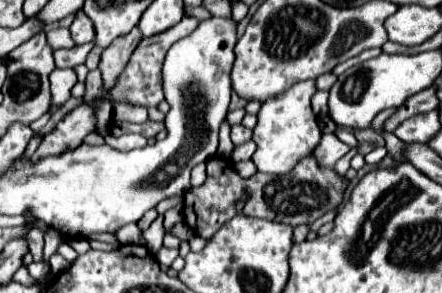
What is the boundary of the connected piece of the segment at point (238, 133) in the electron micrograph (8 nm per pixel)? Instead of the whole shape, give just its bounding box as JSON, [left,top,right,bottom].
[231,123,251,145]

